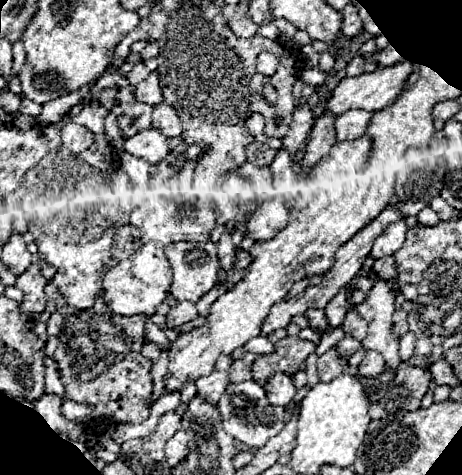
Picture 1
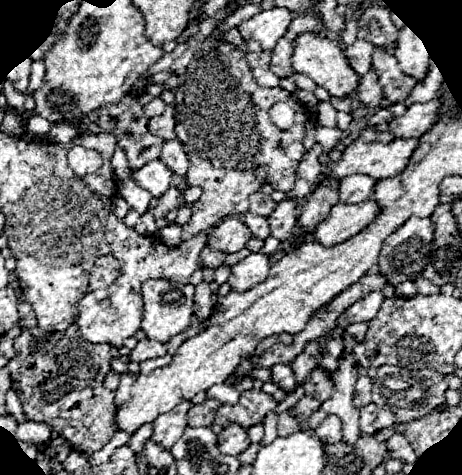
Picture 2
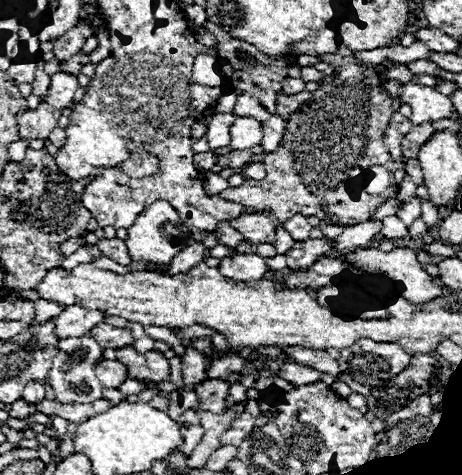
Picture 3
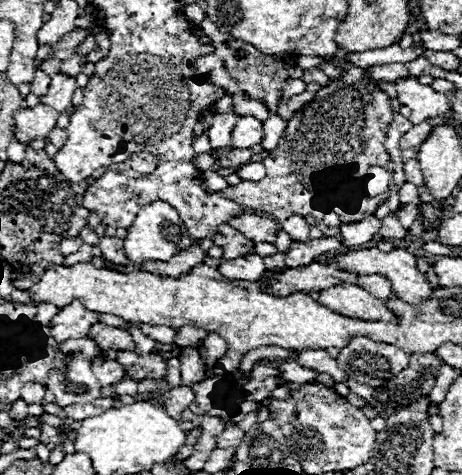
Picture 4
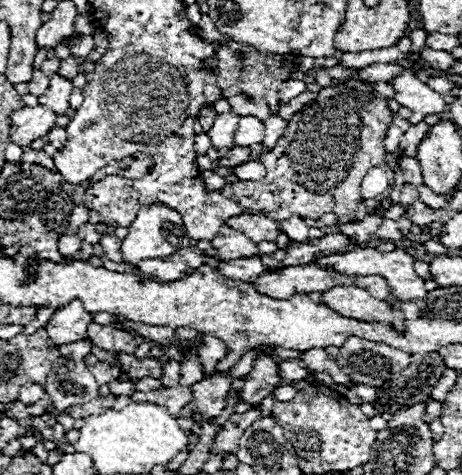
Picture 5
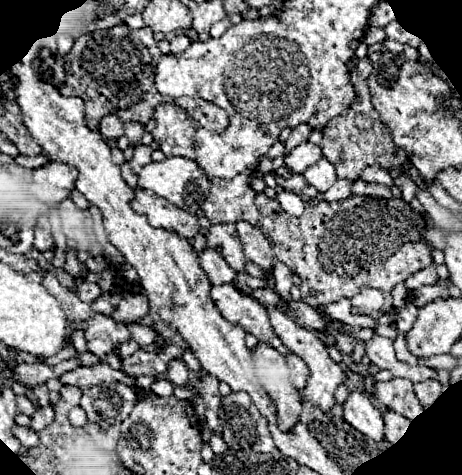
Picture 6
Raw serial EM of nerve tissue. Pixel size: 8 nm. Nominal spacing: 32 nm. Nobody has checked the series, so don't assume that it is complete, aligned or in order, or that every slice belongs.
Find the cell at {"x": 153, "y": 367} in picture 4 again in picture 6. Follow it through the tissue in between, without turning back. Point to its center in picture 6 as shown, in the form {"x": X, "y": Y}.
{"x": 72, "y": 266}

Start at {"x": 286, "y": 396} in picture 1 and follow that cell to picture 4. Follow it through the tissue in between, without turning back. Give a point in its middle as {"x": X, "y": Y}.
{"x": 109, "y": 373}

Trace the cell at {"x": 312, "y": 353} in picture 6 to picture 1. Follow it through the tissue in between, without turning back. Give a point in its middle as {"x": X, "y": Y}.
{"x": 372, "y": 91}

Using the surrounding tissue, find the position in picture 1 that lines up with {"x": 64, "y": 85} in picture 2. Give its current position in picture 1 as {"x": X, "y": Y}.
{"x": 47, "y": 65}

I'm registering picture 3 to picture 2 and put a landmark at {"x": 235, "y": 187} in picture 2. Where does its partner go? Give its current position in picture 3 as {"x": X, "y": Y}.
{"x": 294, "y": 197}

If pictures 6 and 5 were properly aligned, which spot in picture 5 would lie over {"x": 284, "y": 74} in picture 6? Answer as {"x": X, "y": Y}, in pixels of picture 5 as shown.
{"x": 154, "y": 84}

